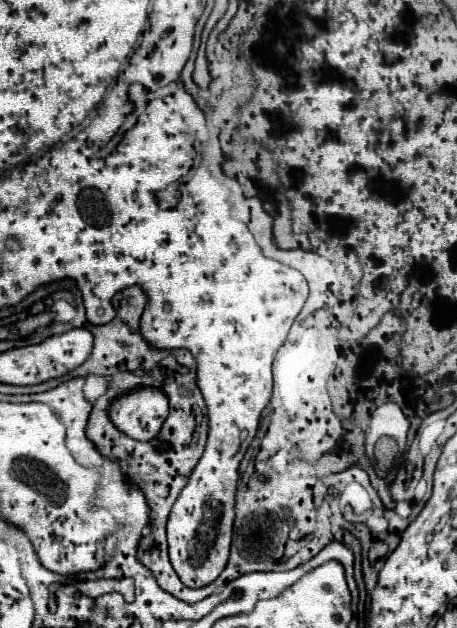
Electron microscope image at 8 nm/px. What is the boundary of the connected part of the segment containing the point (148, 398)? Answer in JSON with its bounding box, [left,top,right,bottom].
[111,389,169,441]

